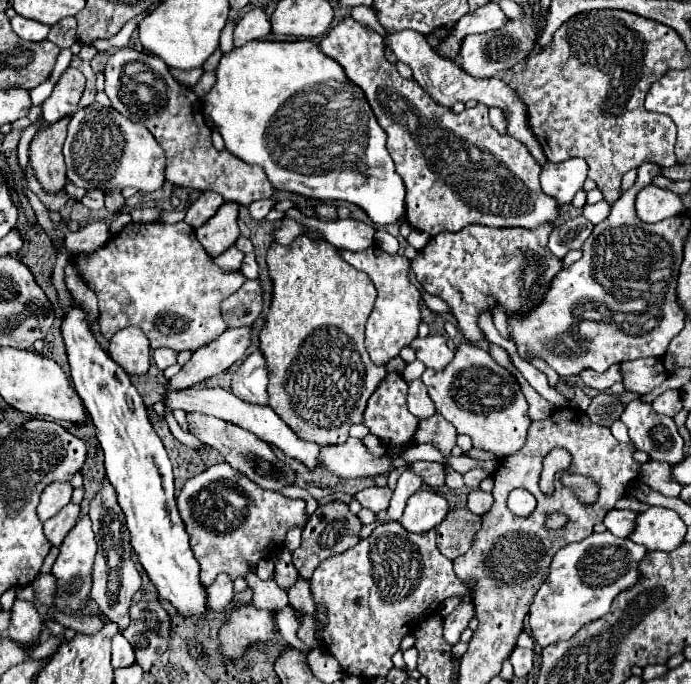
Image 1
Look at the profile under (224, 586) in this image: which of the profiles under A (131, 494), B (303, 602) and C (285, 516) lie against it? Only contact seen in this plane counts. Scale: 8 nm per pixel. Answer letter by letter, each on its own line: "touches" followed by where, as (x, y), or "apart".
A: touches (208, 598)
B: apart
C: touches (218, 575)

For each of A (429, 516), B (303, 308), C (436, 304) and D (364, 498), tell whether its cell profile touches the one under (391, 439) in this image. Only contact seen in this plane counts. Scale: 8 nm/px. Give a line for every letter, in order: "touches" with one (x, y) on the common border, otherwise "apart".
A: apart
B: touches (372, 394)
C: apart
D: apart

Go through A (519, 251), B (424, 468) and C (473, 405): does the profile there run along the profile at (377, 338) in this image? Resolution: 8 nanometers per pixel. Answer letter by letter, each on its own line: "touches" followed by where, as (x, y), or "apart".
A: touches (412, 276)
B: apart
C: apart

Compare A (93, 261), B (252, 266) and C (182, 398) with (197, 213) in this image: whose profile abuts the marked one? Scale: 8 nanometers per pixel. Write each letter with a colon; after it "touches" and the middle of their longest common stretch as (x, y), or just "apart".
A: touches (188, 224)
B: apart
C: apart

